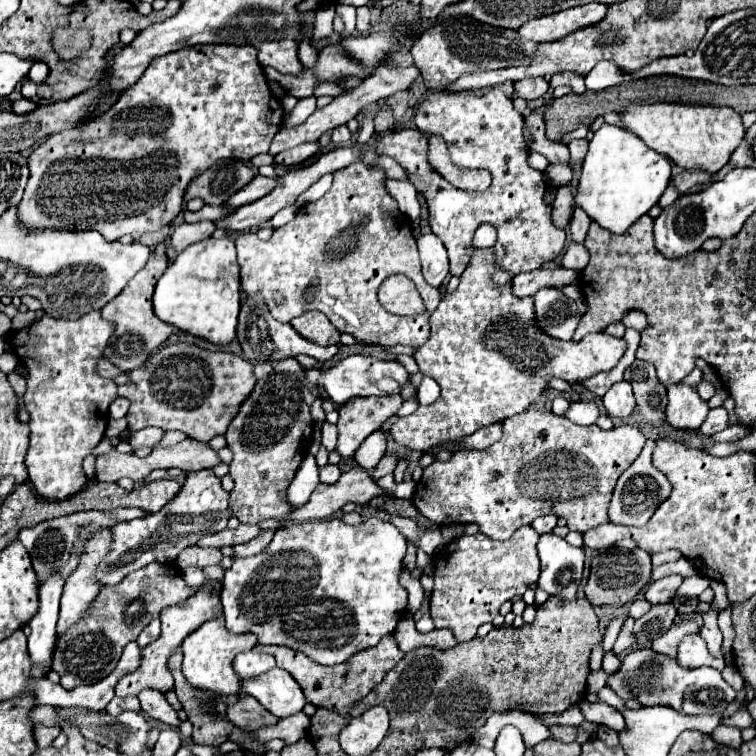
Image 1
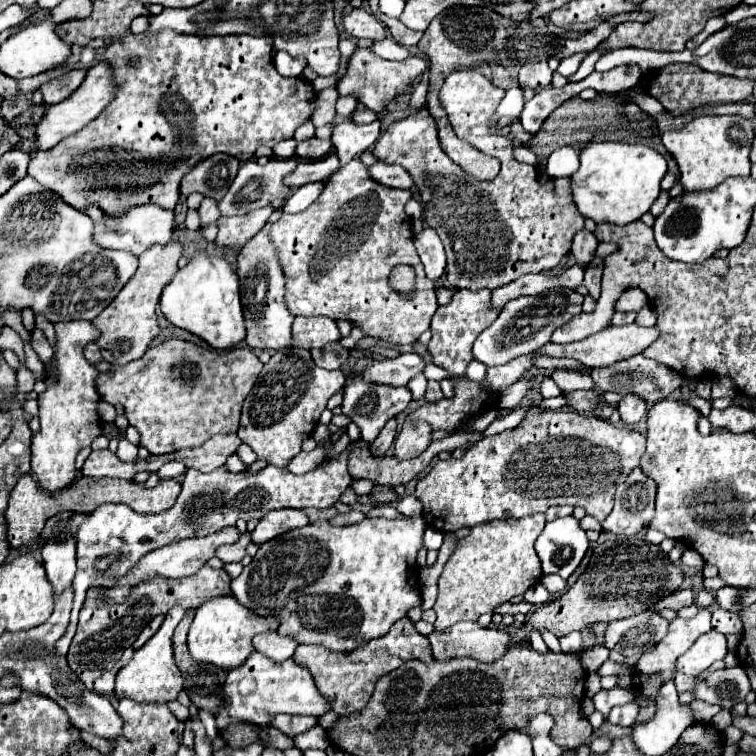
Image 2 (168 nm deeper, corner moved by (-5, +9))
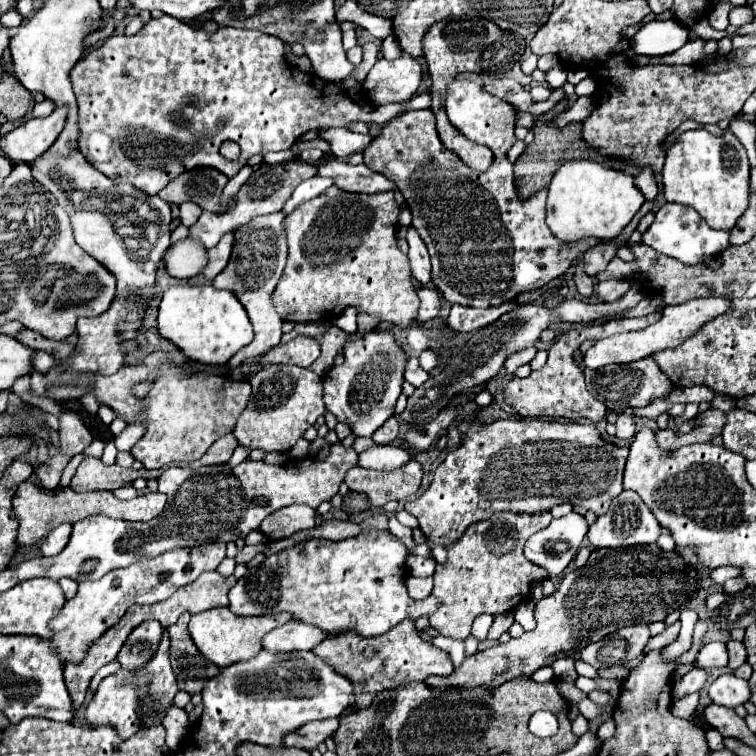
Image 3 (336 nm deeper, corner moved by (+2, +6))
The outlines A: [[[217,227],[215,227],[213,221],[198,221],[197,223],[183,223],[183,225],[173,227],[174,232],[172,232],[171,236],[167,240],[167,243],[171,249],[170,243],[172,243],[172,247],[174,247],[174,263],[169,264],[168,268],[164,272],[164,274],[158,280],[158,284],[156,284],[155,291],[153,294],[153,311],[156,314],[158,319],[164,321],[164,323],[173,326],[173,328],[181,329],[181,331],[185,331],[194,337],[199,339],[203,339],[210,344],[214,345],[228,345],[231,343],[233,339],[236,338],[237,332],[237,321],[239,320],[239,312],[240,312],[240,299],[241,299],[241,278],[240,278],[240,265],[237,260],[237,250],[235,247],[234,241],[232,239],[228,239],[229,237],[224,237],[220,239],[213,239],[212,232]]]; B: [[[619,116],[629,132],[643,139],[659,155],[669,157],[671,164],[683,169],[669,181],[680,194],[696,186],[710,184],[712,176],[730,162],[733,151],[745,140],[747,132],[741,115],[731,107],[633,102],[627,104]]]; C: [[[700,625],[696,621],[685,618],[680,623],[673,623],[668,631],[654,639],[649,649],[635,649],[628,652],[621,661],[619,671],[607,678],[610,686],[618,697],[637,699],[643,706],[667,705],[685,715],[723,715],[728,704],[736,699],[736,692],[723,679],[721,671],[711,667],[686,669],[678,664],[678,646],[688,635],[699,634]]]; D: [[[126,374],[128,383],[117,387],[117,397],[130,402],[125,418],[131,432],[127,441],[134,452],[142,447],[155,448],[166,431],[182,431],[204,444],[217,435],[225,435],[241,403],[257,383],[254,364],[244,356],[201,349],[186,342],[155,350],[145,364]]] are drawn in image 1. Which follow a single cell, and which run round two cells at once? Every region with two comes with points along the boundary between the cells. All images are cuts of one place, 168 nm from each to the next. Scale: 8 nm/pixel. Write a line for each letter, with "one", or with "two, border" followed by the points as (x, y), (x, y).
A: two, border (210, 236), (189, 244), (174, 255)
B: two, border (683, 170), (700, 169), (711, 176)
C: two, border (650, 648), (660, 654), (676, 659)
D: two, border (164, 432), (160, 428), (151, 425), (131, 433)

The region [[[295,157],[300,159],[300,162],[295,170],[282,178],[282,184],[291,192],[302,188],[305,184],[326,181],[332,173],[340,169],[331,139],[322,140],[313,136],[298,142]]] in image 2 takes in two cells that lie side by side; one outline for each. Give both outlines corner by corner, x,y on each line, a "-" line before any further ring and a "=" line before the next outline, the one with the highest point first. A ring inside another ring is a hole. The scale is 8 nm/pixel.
313,136
297,143
295,157
300,160
315,161
327,157
332,150
331,139
322,140
=
332,150
327,157
320,158
320,160
300,160
295,170
290,172
290,174
284,175
282,184
292,192
302,188
305,184
326,181
338,169
340,169
338,157
336,152

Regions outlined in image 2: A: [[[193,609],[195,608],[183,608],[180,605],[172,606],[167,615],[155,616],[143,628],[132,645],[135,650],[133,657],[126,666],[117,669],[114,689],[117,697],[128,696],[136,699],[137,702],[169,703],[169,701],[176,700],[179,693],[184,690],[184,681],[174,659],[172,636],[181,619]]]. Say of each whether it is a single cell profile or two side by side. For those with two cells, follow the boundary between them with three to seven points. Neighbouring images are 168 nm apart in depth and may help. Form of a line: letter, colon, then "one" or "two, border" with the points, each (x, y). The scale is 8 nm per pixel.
A: two, border (164, 615), (163, 621), (156, 632), (142, 646), (135, 650)

